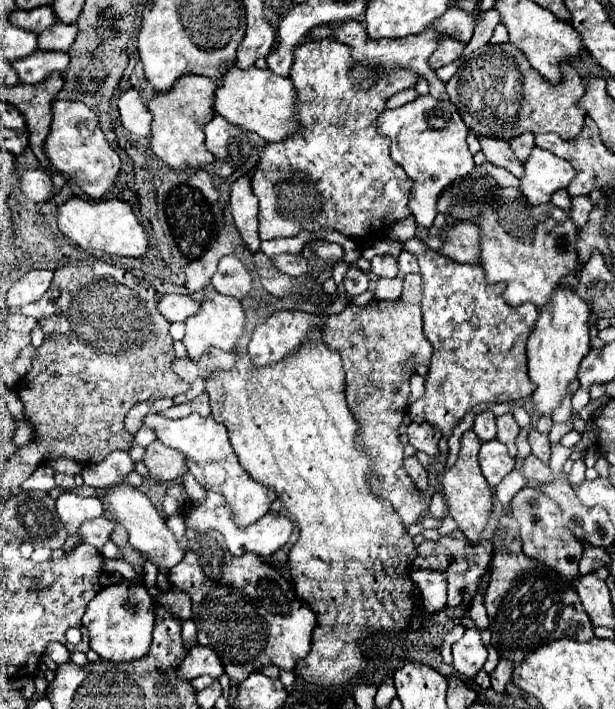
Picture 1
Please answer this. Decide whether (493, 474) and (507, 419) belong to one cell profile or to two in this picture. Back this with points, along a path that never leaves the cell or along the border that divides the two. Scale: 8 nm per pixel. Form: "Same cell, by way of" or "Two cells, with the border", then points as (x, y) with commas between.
Two cells, with the border (497, 439), (501, 443), (505, 444), (505, 447), (507, 447), (508, 452), (510, 453), (510, 456), (515, 457)

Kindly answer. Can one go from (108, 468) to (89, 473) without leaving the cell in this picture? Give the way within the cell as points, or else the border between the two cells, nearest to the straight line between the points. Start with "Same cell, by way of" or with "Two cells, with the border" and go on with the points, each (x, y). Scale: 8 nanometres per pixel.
Same cell, by way of (98, 477)

